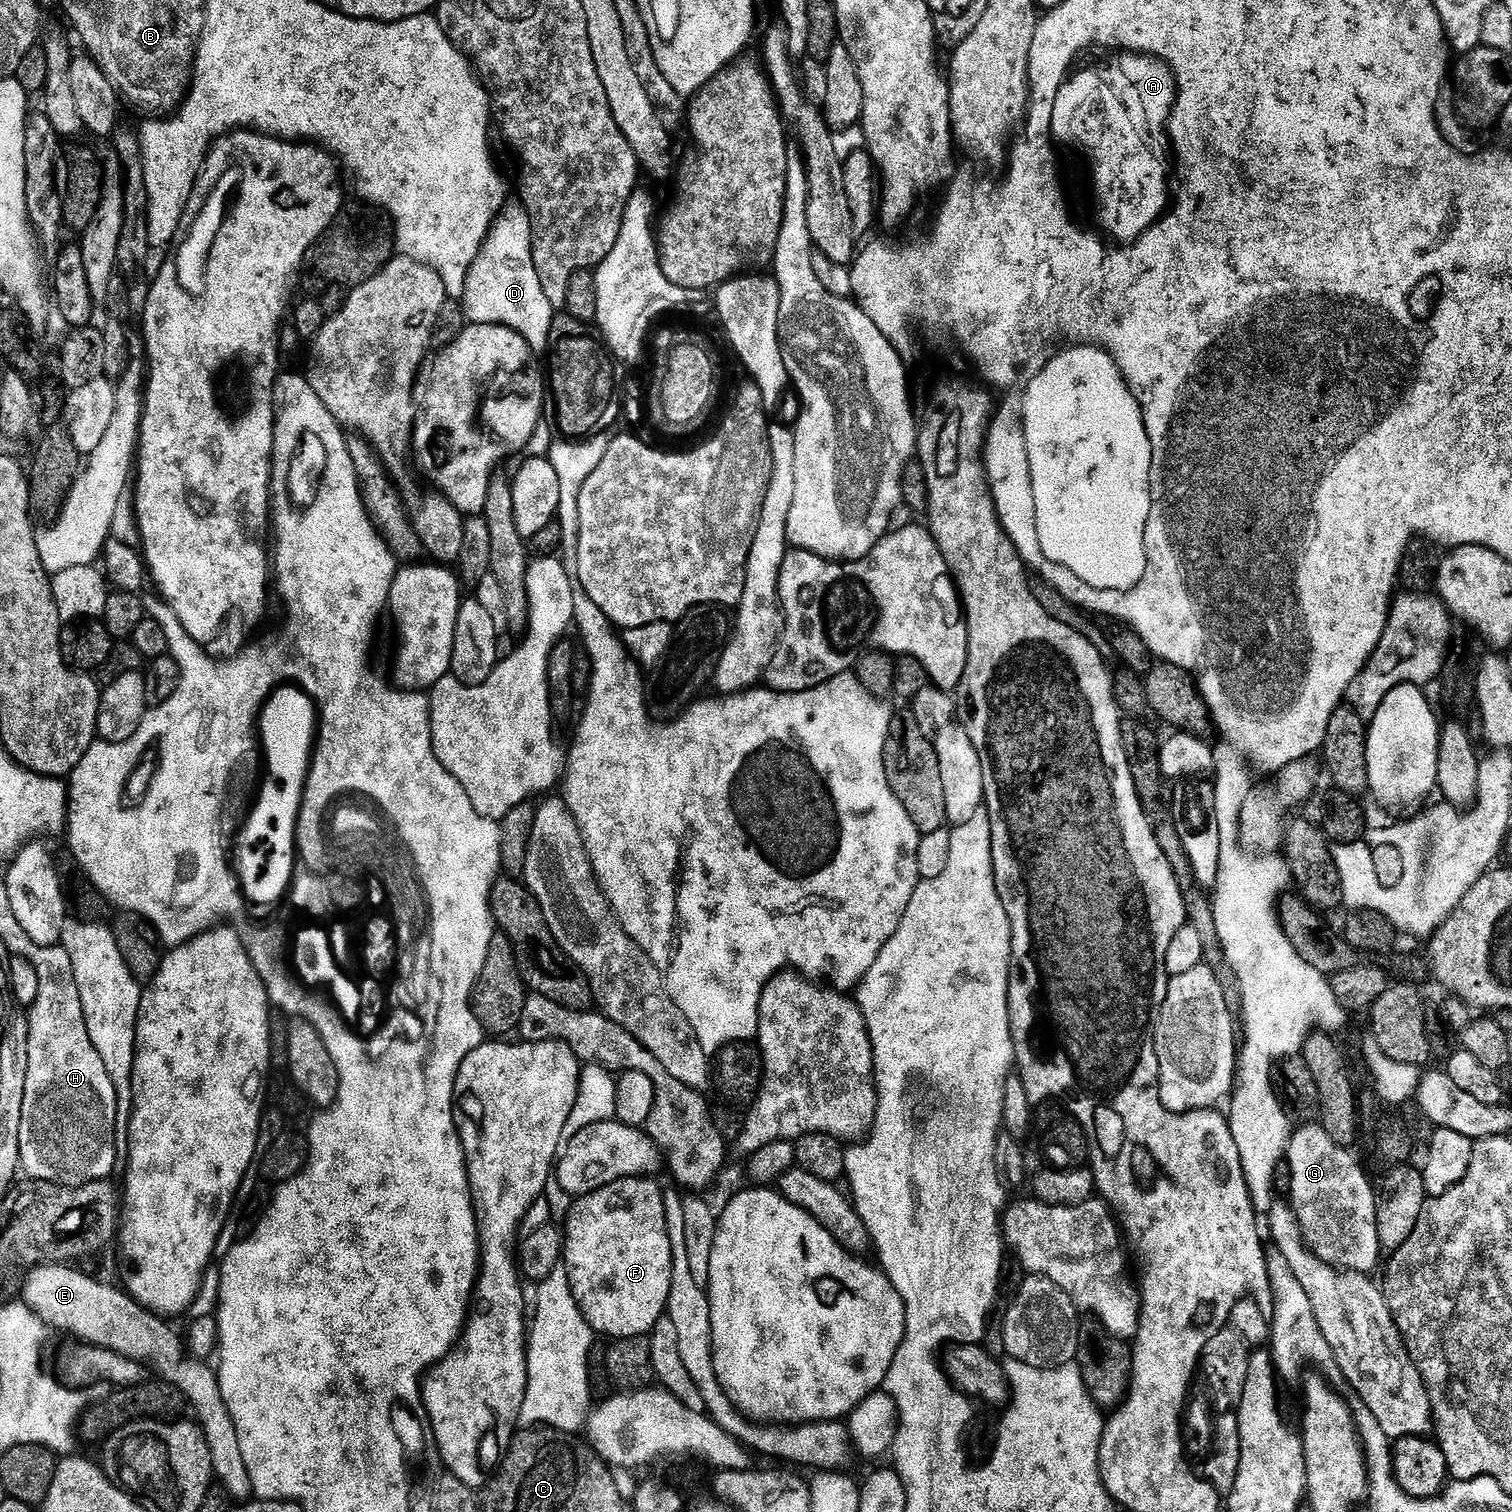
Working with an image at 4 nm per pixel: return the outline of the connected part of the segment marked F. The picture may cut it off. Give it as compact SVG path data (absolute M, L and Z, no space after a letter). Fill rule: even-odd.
M627 1176L625 1180L610 1182L588 1196L579 1197L568 1212L568 1221L562 1224L562 1264L568 1270L574 1298L593 1333L612 1336L608 1338L613 1341L647 1336L666 1314L671 1286L671 1242L664 1193L654 1181L642 1176Z

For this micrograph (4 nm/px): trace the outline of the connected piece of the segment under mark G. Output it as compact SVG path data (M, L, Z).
M1306 1122L1303 1123L1302 1125L1299 1125L1300 1128L1296 1131L1296 1129L1289 1135L1289 1140L1288 1140L1288 1150L1286 1153L1286 1166L1290 1168L1290 1205L1293 1209L1293 1211L1296 1212L1297 1220L1300 1223L1301 1226L1301 1234L1303 1236L1303 1243L1306 1245L1307 1249L1311 1251L1313 1254L1315 1254L1318 1259L1321 1259L1322 1262L1328 1263L1330 1267L1338 1268L1346 1272L1363 1272L1367 1274L1372 1274L1375 1273L1374 1270L1376 1268L1376 1263L1379 1262L1380 1256L1382 1257L1382 1249L1380 1247L1380 1243L1378 1242L1378 1222L1376 1221L1376 1205L1378 1203L1378 1194L1377 1191L1374 1190L1370 1184L1369 1178L1366 1176L1365 1170L1358 1164L1357 1160L1349 1153L1351 1152L1345 1145L1338 1144L1334 1142L1332 1138L1328 1134L1326 1134L1325 1130L1323 1127L1318 1122Z

